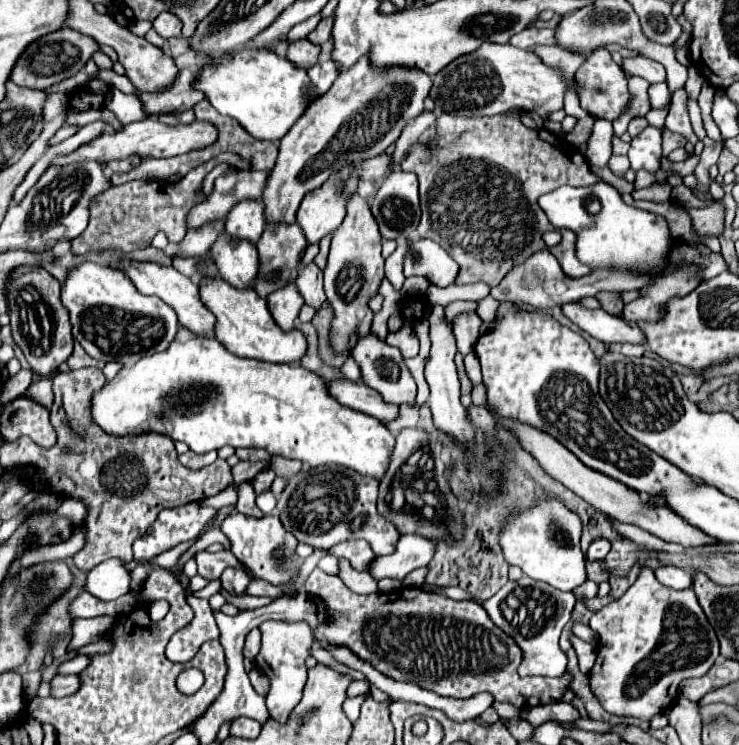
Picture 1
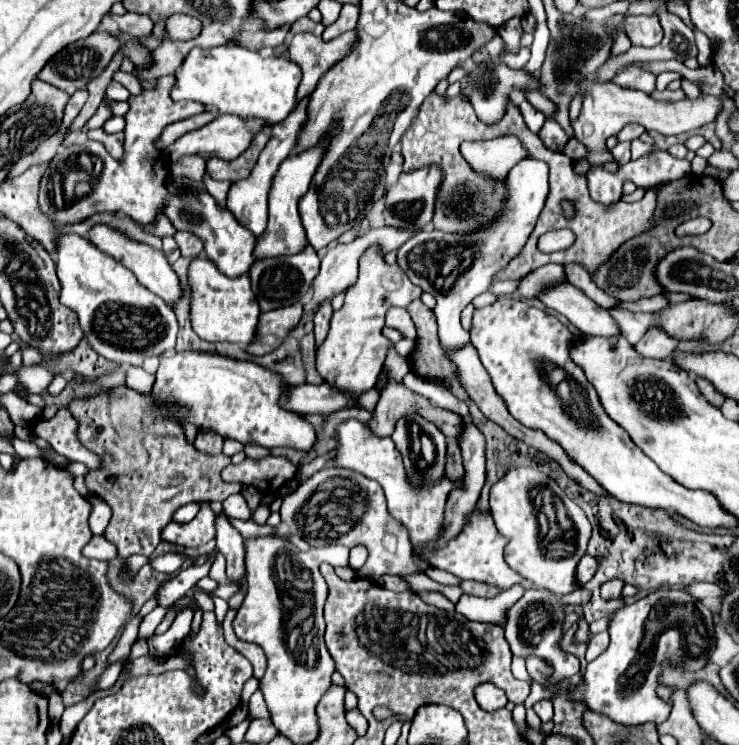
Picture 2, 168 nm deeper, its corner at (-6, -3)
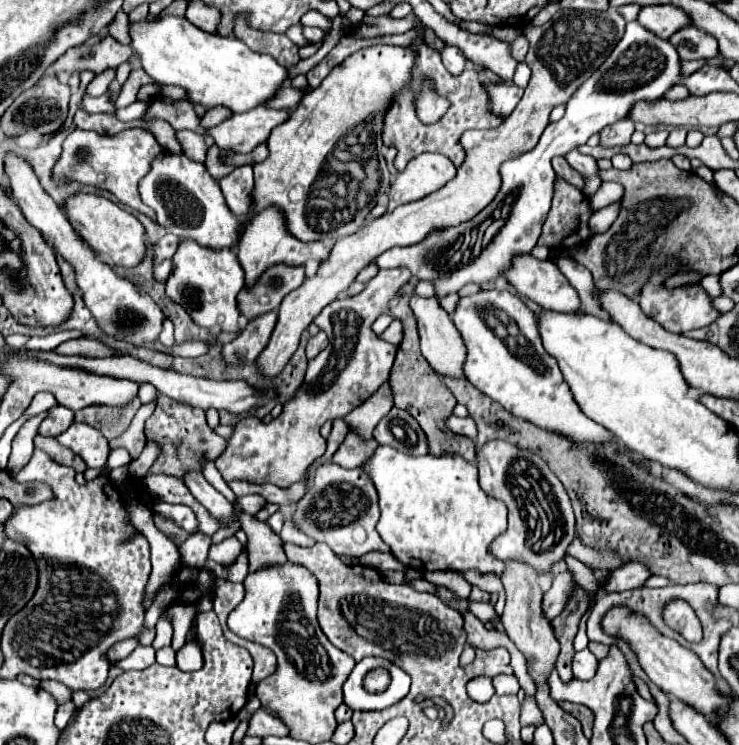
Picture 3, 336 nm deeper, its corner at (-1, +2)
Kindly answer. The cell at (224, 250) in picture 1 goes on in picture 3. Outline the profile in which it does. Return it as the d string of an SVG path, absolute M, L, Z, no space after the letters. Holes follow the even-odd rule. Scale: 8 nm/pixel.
M184 153L156 159L152 171L142 179L138 191L142 201L156 211L158 223L180 239L194 239L198 245L218 251L234 249L242 237L242 221L230 215L218 183L210 177L202 163L188 159Z

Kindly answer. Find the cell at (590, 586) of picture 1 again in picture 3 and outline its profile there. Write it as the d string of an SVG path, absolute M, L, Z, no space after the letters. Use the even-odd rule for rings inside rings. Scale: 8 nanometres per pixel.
M626 563L626 565L622 565L622 567L618 567L618 569L608 573L608 577L604 581L604 591L612 593L612 591L636 589L648 577L650 577L650 571L644 565L640 565L640 563Z

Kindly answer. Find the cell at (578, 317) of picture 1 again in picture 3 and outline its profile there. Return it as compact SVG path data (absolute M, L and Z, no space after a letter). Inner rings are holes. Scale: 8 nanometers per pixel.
M518 255L510 271L506 271L506 279L516 287L518 293L536 301L542 309L552 309L558 313L582 313L578 293L574 291L574 287L570 287L570 283L566 283L566 277L558 271L558 267L554 267L552 259L538 261L530 255Z

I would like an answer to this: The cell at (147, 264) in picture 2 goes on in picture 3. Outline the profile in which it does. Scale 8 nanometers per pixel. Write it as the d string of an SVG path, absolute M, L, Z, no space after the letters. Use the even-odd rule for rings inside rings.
M72 195L66 201L66 213L72 227L82 235L84 241L92 245L92 249L98 251L98 255L104 261L132 269L140 265L142 259L146 257L148 247L146 247L146 231L142 223L132 213L118 207L116 203L96 195Z

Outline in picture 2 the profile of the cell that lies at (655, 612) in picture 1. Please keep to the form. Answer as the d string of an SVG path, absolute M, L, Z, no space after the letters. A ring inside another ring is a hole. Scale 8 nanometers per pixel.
M675 588L651 592L635 604L619 608L611 618L609 636L609 648L587 664L581 686L569 686L567 692L571 700L583 702L589 710L605 714L623 726L665 722L671 704L655 694L661 664L673 660L693 672L703 668L715 648L711 612L693 596Z

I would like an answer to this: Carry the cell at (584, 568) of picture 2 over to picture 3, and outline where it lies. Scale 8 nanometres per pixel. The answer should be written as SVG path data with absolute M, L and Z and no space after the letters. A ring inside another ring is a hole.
M570 571L556 575L552 581L552 587L544 593L544 601L542 601L544 615L548 619L558 617L564 611L568 599L572 597L574 589L576 589L576 581L574 581L574 575Z

